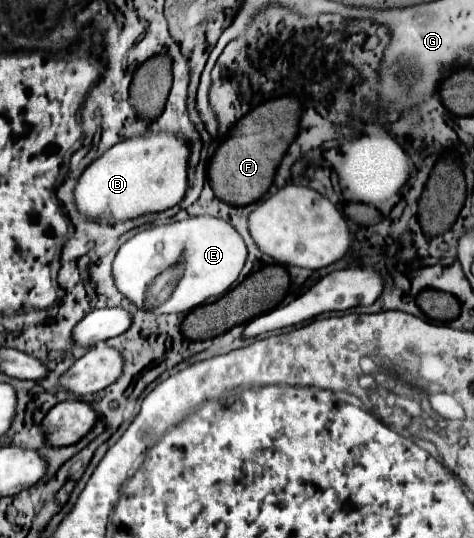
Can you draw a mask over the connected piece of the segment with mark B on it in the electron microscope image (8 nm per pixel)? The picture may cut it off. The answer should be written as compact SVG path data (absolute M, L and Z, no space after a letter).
M144 132L114 144L80 176L74 198L82 216L96 222L120 222L176 206L188 188L190 146L184 136Z

